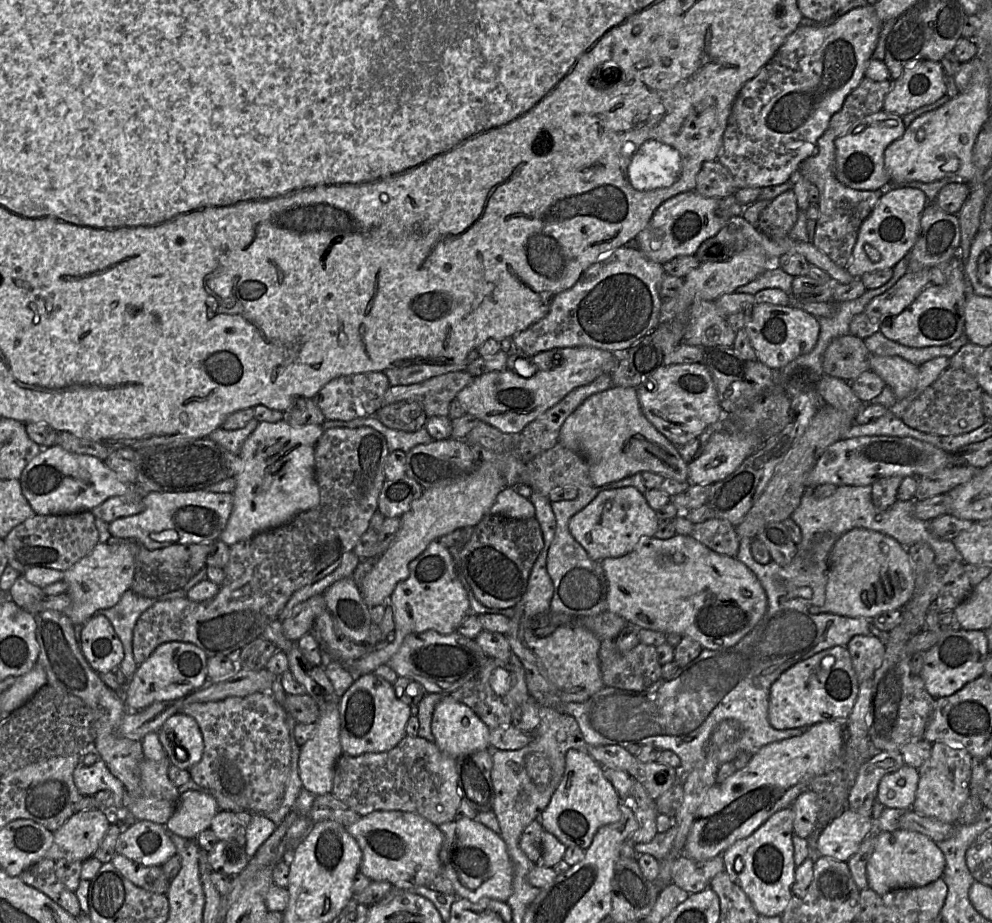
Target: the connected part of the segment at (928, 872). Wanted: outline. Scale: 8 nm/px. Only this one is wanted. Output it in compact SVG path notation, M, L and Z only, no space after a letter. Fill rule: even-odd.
M903 829L876 832L873 852L867 862L868 886L881 896L897 888L915 888L940 879L945 857L936 843L925 835Z

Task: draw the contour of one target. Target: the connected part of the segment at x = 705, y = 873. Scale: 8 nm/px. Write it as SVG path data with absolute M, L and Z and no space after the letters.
M688 856L679 857L672 865L672 883L689 894L699 893L710 886L711 880L725 871L722 856L696 861Z

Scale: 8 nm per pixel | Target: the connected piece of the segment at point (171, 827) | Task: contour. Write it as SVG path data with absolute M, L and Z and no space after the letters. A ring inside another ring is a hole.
M189 790L180 795L176 810L165 826L167 831L182 838L196 840L200 832L210 828L213 817L219 811L218 804L212 796L195 790Z

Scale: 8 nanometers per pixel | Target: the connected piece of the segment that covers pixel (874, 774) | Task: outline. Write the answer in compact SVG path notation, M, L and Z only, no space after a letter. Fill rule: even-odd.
M900 751L877 753L864 762L848 796L849 809L861 816L871 818L880 780L886 774L899 770L903 765Z

